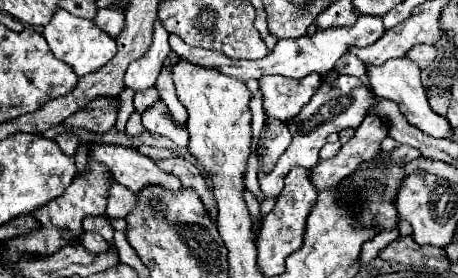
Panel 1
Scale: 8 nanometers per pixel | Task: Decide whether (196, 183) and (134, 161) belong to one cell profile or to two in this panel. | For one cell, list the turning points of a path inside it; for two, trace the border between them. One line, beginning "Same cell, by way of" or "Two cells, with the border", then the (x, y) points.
Two cells, with the border (157, 162), (158, 166), (161, 166), (164, 170), (167, 170), (168, 172), (177, 175), (179, 181), (182, 181), (183, 188)

